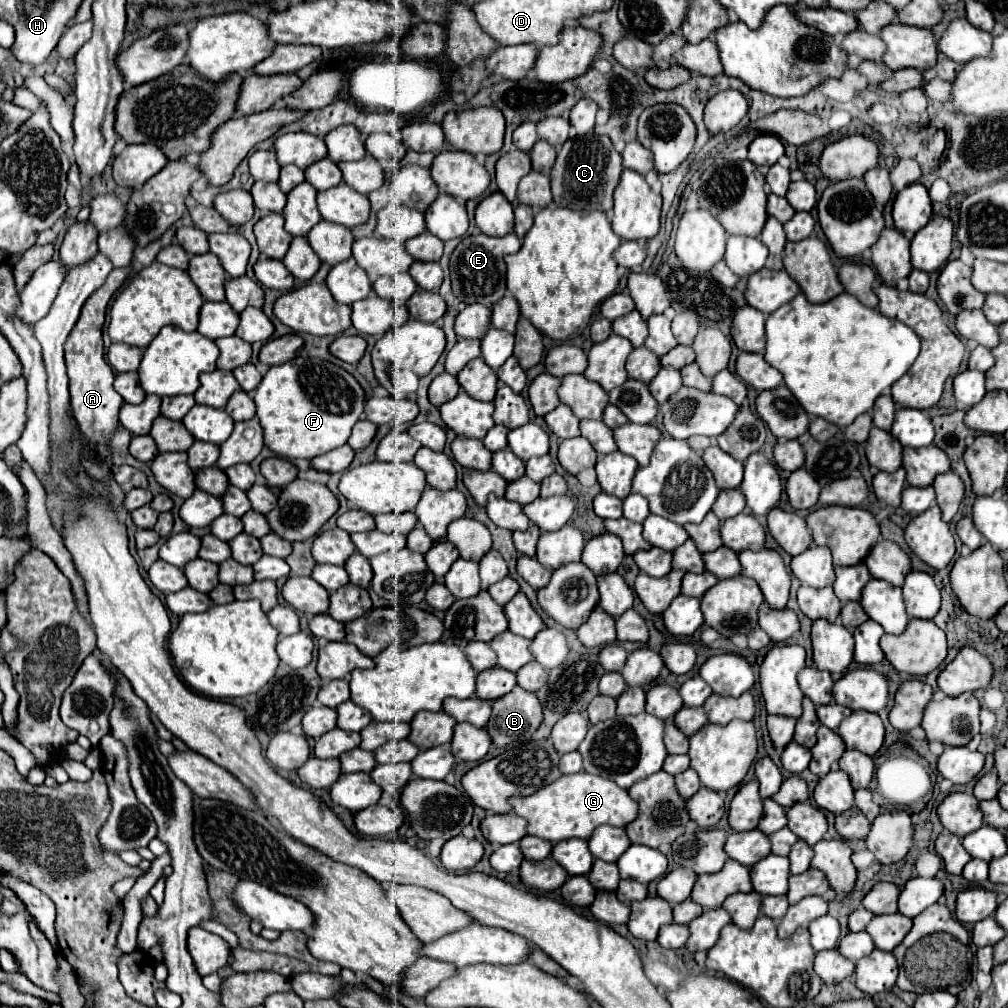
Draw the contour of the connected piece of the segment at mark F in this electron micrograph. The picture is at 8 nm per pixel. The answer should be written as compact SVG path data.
M298 356L290 362L270 366L266 376L258 384L258 388L252 392L252 398L258 408L256 416L260 418L260 424L264 428L264 444L274 454L288 460L296 460L296 458L312 460L314 456L344 446L352 434L354 424L360 420L366 402L364 390L352 374L348 374L344 368L332 362L326 362L322 358L310 358L310 356Z

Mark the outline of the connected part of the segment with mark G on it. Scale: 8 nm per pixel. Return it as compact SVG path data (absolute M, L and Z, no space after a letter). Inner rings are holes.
M586 772L560 776L556 782L540 788L532 796L510 798L510 804L518 816L528 820L528 834L550 840L554 844L568 838L588 840L594 828L602 824L626 826L638 814L638 804L628 796L628 790L620 788L612 780Z

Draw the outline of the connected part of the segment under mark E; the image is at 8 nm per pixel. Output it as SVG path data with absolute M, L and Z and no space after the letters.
M472 234L464 238L450 256L450 278L452 290L458 300L464 304L488 304L488 308L506 294L506 264L504 256L514 254L520 248L520 240L514 234L492 238L486 234Z

